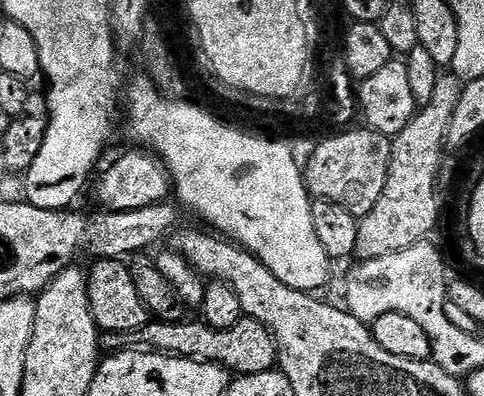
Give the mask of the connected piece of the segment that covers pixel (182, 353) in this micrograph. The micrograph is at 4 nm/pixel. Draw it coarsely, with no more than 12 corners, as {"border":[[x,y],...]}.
{"border":[[244,317],[202,320],[148,321],[104,333],[104,351],[146,348],[214,362],[235,376],[277,366],[275,339]]}

